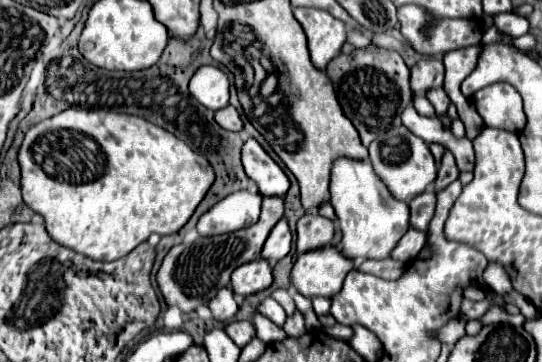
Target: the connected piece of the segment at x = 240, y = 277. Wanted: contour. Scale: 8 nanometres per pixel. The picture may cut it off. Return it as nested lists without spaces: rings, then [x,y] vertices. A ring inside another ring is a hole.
[[[264,259],[244,263],[232,273],[232,289],[240,297],[254,295],[270,287],[270,283],[272,283],[272,269]]]

